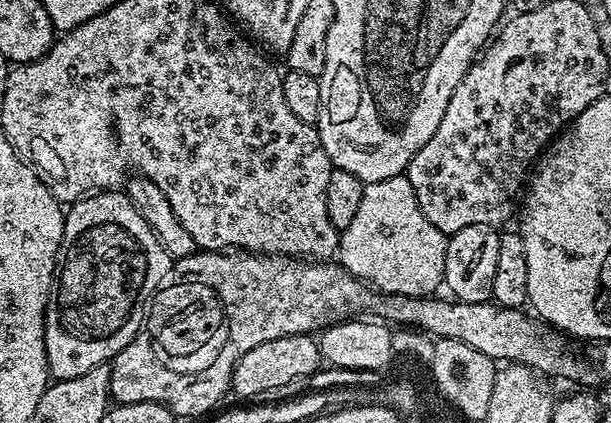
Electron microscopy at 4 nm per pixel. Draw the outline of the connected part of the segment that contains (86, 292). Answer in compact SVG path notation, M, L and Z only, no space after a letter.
M111 189L91 193L76 203L69 204L64 215L62 244L58 250L56 282L50 303L46 306L44 349L48 357L51 380L80 377L88 369L110 363L114 356L128 345L144 326L148 304L154 292L167 282L172 260L160 245L156 233L140 217L136 205L126 196L125 190Z

